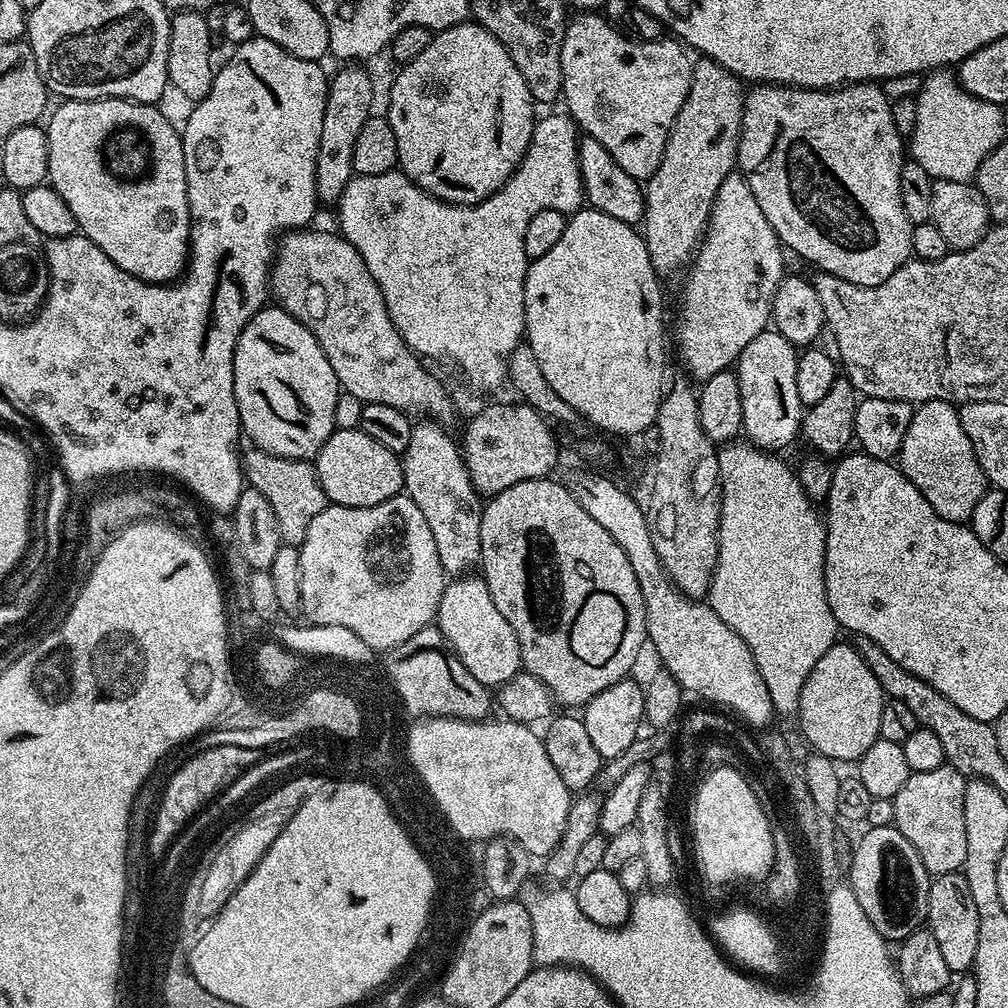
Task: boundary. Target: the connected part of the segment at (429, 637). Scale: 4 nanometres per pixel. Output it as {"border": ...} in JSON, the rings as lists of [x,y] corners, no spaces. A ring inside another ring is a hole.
{"border":[[[435,626],[418,630],[414,638],[406,638],[406,642],[388,649],[382,666],[391,668],[400,696],[415,714],[451,716],[453,720],[484,720],[489,715],[489,689],[462,666],[449,648],[448,639]]]}

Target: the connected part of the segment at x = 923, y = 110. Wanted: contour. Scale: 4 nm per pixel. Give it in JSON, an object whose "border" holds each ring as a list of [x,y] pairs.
{"border":[[[933,70],[923,77],[920,93],[915,93],[917,121],[910,137],[910,156],[933,180],[972,182],[978,166],[1005,139],[1001,105],[974,98],[948,70]]]}

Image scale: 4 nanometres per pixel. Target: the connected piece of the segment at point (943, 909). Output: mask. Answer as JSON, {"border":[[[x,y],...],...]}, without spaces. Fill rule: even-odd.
{"border":[[[963,871],[942,874],[932,880],[926,927],[934,934],[942,958],[953,974],[967,973],[975,965],[978,954],[978,910],[970,882],[966,882]]]}

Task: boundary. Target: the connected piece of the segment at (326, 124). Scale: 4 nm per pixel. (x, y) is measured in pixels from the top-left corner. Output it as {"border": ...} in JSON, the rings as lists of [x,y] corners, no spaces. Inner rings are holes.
{"border":[[[344,66],[337,76],[331,77],[326,98],[326,114],[322,114],[322,138],[316,155],[316,194],[321,201],[335,205],[346,186],[353,178],[352,155],[354,154],[354,141],[358,139],[358,130],[367,122],[372,108],[372,80],[360,69],[360,66]]]}

